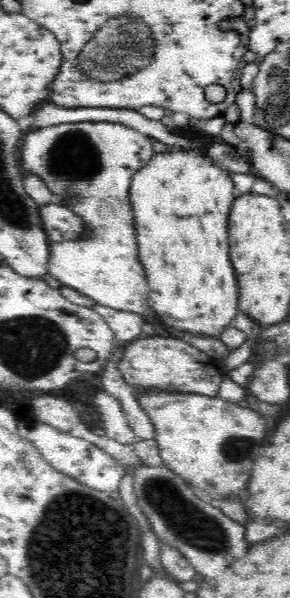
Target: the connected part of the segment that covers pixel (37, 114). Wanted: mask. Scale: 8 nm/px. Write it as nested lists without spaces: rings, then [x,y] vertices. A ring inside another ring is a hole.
[[[53,101],[41,103],[33,112],[33,125],[37,127],[55,126],[67,124],[67,122],[101,122],[101,110],[99,108],[67,108],[57,106]]]

